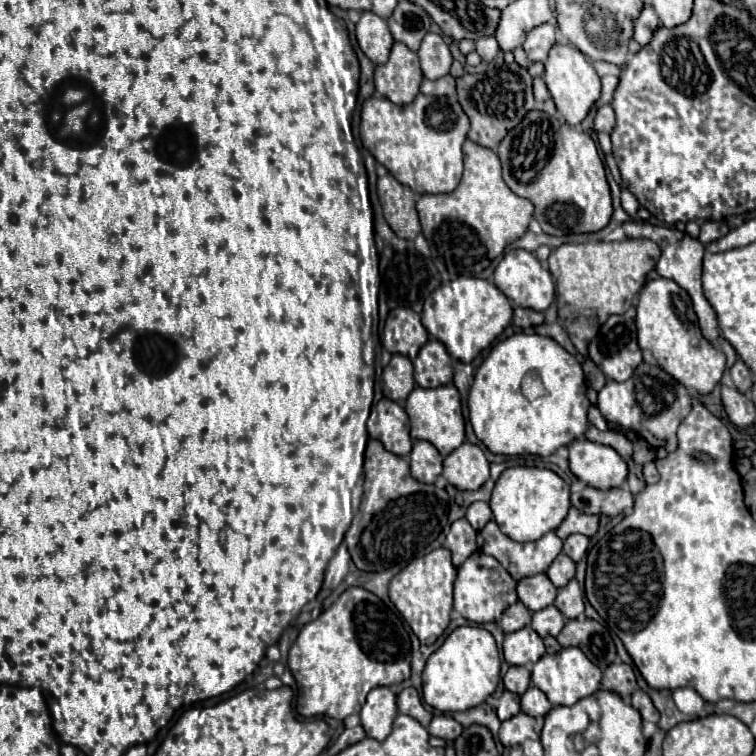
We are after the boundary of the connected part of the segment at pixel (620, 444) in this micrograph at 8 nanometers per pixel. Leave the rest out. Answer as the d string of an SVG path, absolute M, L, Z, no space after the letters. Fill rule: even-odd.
M591 426L585 436L587 436L589 440L593 440L593 442L607 444L607 446L615 448L625 460L631 458L631 454L633 454L633 444L629 442L629 438L623 436L623 434L619 434L619 432L615 432L615 430L605 430L605 432L601 432L601 430L597 430L595 426Z

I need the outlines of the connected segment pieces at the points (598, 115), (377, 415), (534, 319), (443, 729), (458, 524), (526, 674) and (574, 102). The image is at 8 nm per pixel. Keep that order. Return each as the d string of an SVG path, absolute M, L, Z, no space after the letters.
M603 104L601 108L597 108L595 112L595 126L597 126L597 132L611 132L613 126L615 126L615 114L613 114L613 108L609 104Z
M383 398L372 405L367 420L368 435L372 439L381 440L385 450L397 456L407 456L413 446L409 428L409 416L397 402Z
M515 308L513 312L513 324L521 326L521 328L531 328L537 324L543 324L543 314L537 310L529 310L529 308Z
M437 714L437 716L433 716L433 720L431 720L431 724L429 724L427 730L429 730L431 736L443 738L443 740L455 740L461 734L463 726L457 720L453 720L451 716Z
M465 518L455 520L451 524L451 530L449 530L447 540L445 540L445 546L453 554L453 566L455 568L459 568L477 550L475 536L477 536L477 532L473 530L473 526L469 526L469 522Z
M511 666L503 676L503 684L513 694L523 694L531 686L531 672L525 666Z
M565 44L565 46L553 46L549 50L549 56L545 60L545 74L543 74L543 80L557 104L557 110L559 114L565 118L567 124L575 126L579 124L589 108L599 100L599 94L601 94L601 82L599 82L599 76L591 64L591 60L581 54L581 50L577 50L575 46L571 44Z

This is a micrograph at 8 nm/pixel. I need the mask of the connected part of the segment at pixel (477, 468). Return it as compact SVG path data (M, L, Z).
M463 442L443 460L443 476L459 490L479 490L489 478L489 462L479 446Z

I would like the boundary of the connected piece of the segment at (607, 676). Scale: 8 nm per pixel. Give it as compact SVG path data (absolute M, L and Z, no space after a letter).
M613 662L613 666L609 666L603 672L601 688L617 692L629 704L631 694L637 690L637 680L635 680L633 668L629 664L625 664L625 662Z

